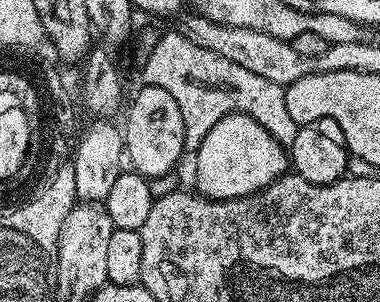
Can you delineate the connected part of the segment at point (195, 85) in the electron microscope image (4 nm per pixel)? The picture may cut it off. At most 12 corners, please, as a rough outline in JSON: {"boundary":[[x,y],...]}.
{"boundary":[[180,31],[142,70],[178,103],[196,155],[219,119],[247,113],[286,148],[286,87]]}

